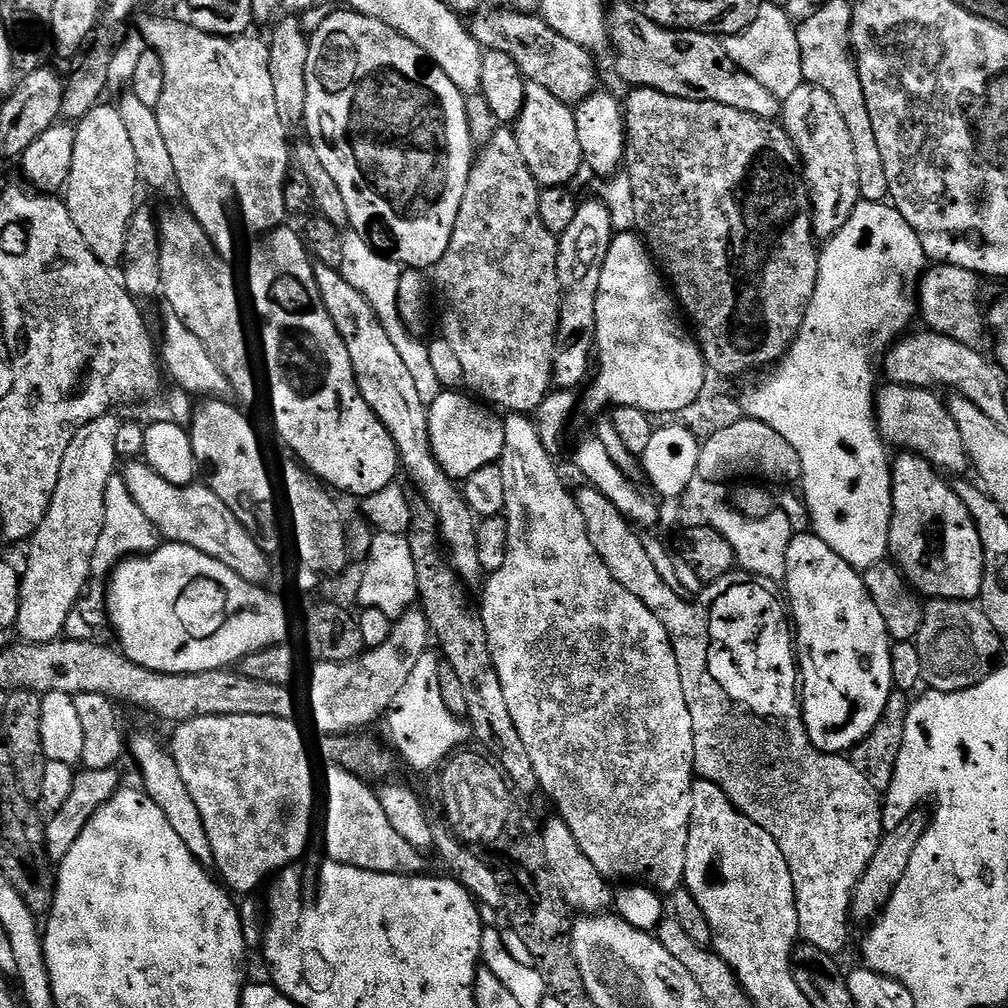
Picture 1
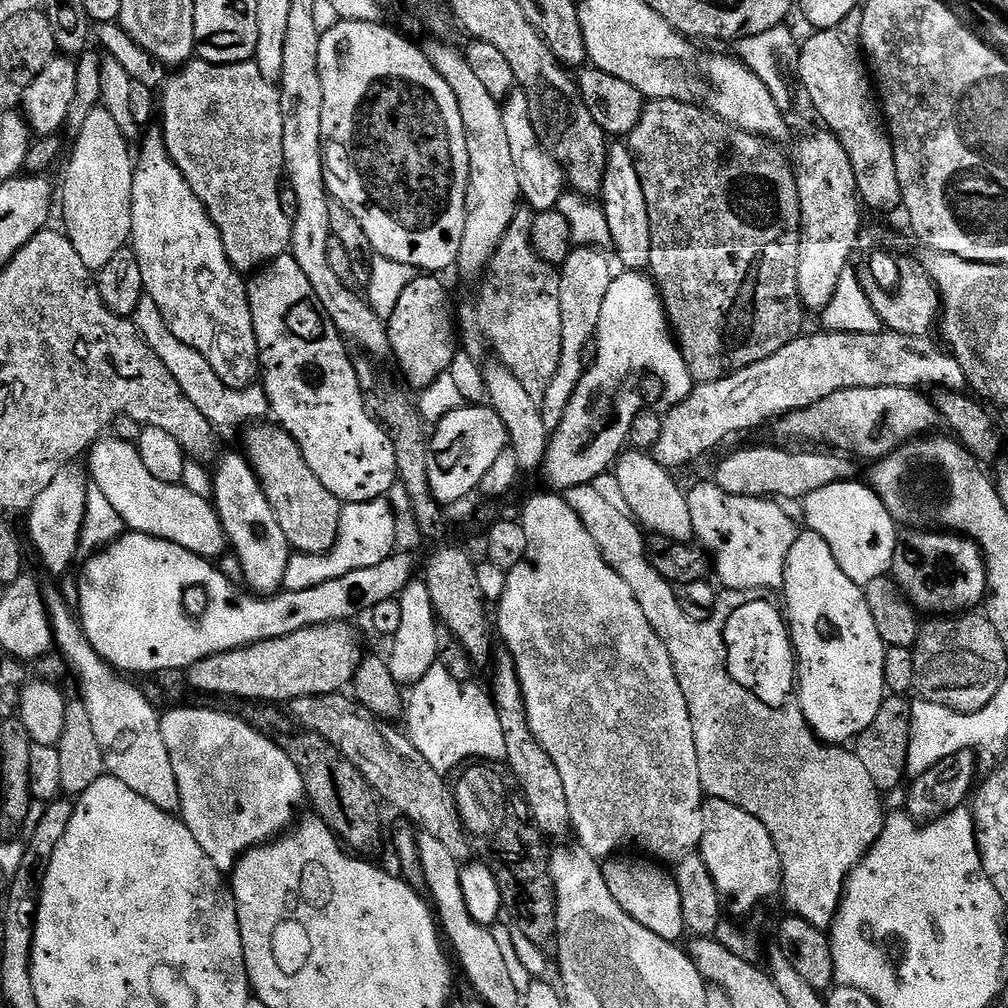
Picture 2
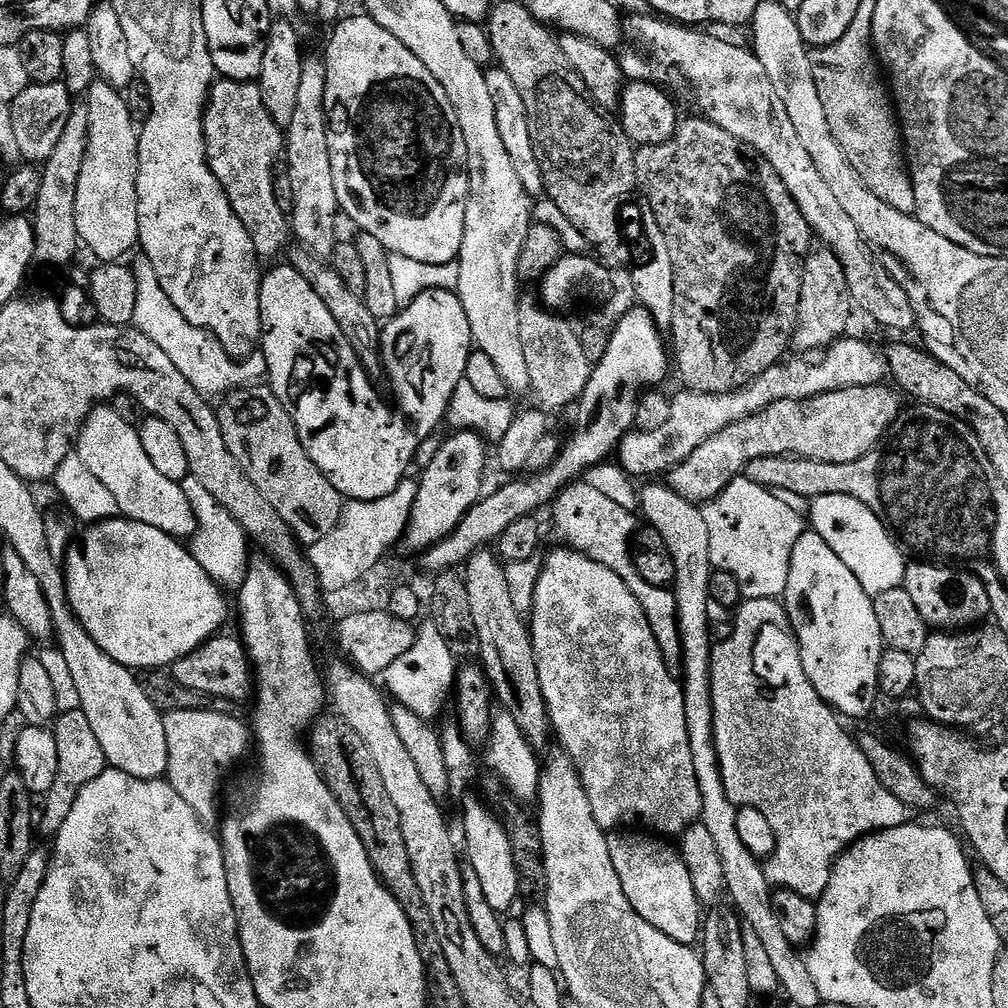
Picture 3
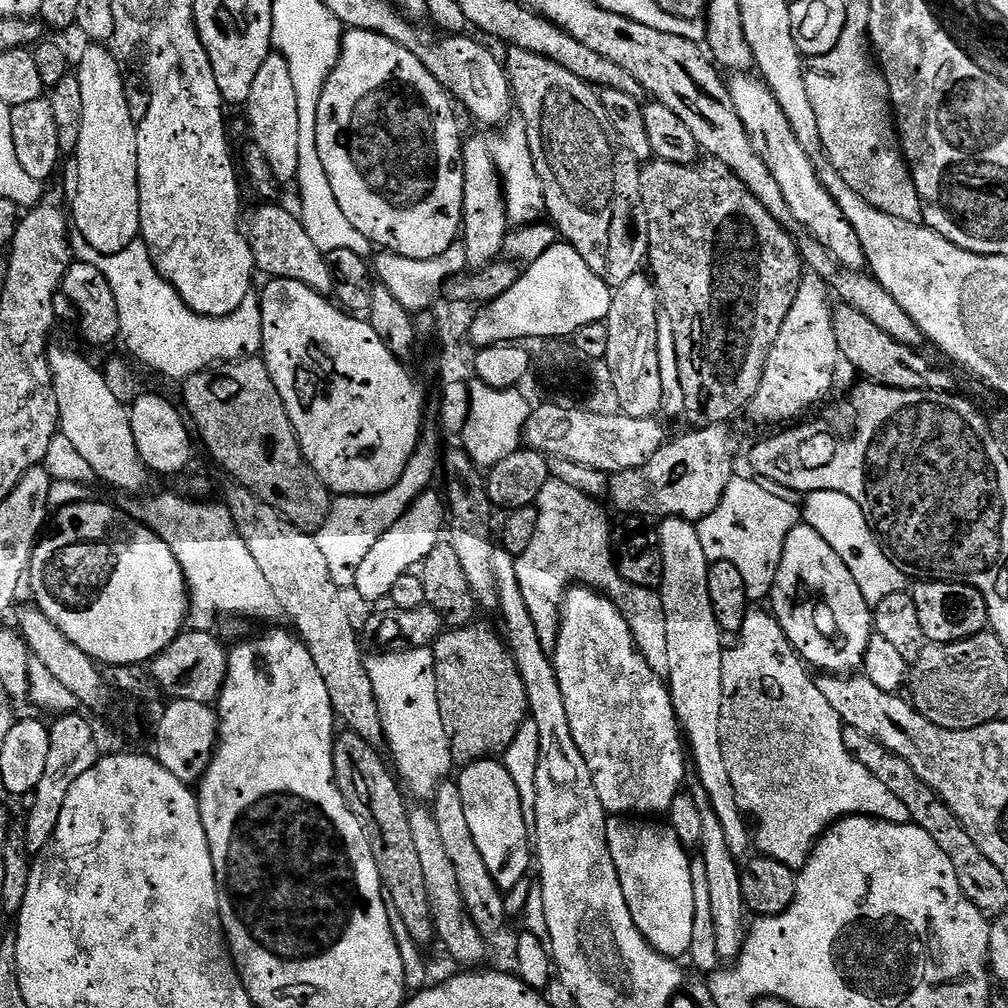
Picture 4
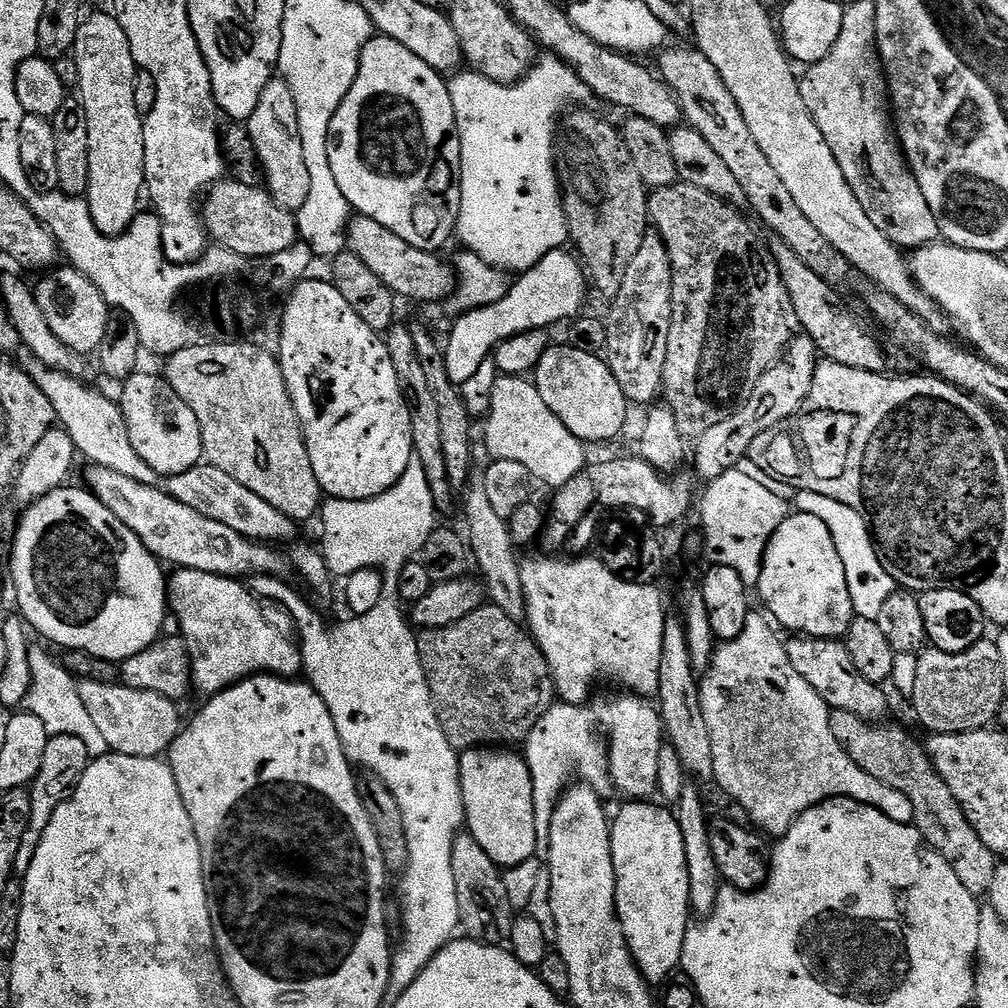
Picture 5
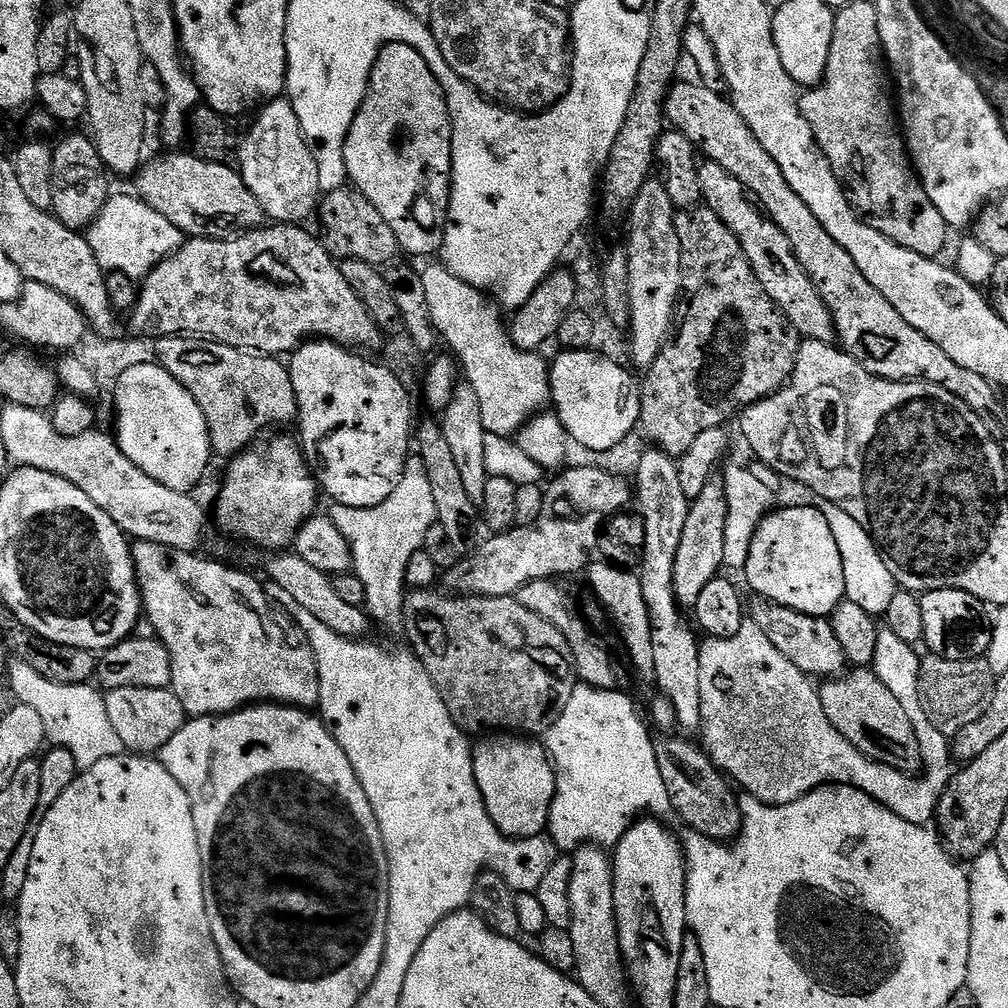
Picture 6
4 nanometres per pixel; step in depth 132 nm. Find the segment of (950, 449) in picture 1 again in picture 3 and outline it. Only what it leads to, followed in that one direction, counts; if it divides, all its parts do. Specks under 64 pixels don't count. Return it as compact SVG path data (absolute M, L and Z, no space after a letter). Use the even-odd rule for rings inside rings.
M880 384L854 386L811 396L809 400L775 400L769 408L761 408L752 416L728 424L724 430L700 443L692 454L667 473L666 483L682 498L707 502L754 458L795 456L827 464L861 460L870 449L879 445L902 411L901 393L884 387Z

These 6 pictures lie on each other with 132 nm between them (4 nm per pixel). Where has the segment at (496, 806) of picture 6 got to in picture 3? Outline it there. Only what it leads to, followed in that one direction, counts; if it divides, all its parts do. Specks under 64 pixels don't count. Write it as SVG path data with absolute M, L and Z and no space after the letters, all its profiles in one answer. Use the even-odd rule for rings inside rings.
M468 797L463 806L464 838L466 840L467 865L475 872L486 902L498 914L504 914L514 902L519 899L520 883L517 880L517 871L513 864L513 851L510 850L509 836L504 830L499 817L491 809L474 797Z

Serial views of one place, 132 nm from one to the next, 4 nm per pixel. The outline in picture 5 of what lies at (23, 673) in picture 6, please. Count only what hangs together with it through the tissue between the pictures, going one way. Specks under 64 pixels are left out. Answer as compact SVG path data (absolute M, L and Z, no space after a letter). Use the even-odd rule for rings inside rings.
M32 646L29 650L32 685L26 701L27 711L42 720L49 736L70 734L76 738L82 738L82 742L86 742L89 757L109 755L110 749L106 742L106 734L102 734L102 730L98 730L98 722L94 722L94 714L90 714L80 693L77 677L68 672L59 659L55 660L47 652L47 650L49 651L47 647L44 648Z

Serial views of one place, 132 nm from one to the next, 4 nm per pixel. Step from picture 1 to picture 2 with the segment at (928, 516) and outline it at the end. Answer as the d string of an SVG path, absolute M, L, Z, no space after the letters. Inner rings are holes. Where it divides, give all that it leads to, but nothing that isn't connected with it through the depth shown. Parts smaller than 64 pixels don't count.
M908 530L905 533L905 536L903 533L896 541L890 576L921 613L964 614L975 609L972 608L975 604L985 603L988 565L984 563L984 553L975 540L959 534L949 534L944 530Z

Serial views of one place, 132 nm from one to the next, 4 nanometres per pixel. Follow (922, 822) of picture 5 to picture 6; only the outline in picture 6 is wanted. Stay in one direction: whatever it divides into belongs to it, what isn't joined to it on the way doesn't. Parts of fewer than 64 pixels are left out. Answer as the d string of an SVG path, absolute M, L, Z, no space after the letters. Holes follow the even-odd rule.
M856 666L851 670L835 678L825 679L819 685L820 701L822 710L826 710L826 718L830 718L834 730L838 730L846 742L850 742L874 762L882 762L899 772L919 773L924 752L920 749L920 736L908 713L911 712L909 705L902 703L875 671L864 666Z

